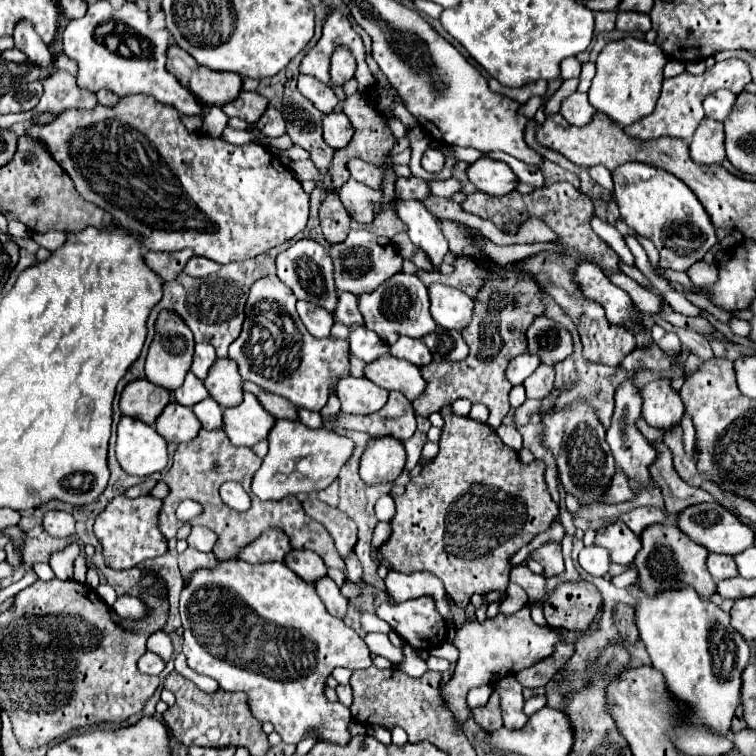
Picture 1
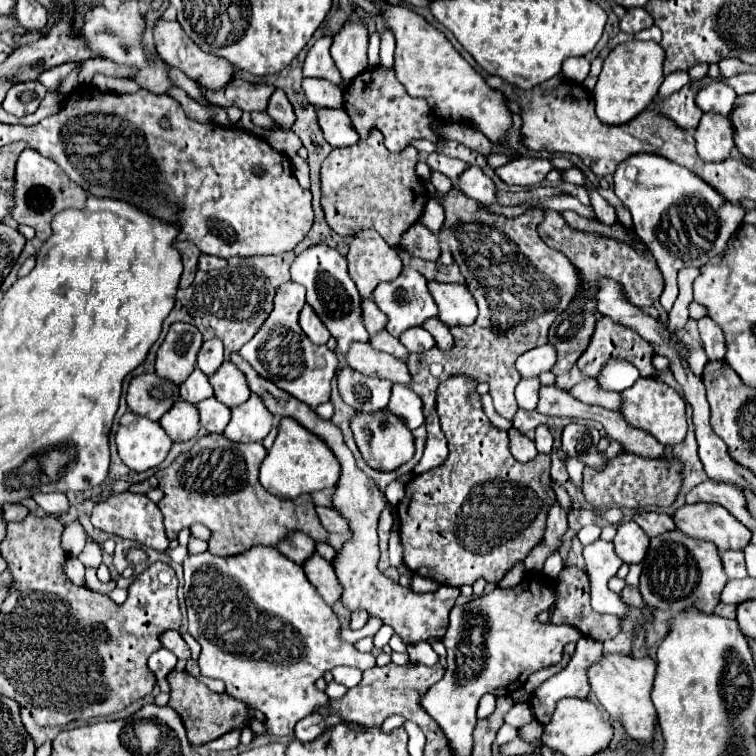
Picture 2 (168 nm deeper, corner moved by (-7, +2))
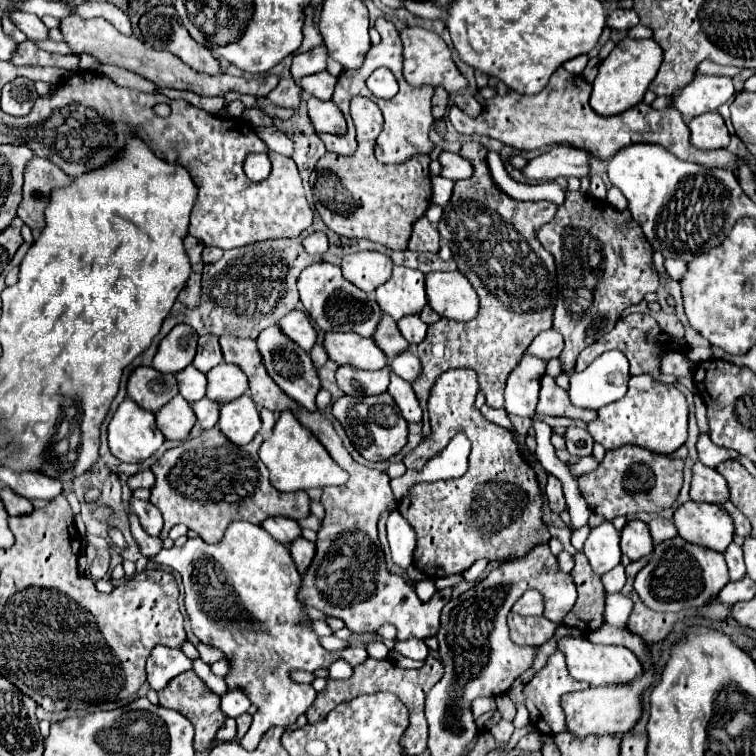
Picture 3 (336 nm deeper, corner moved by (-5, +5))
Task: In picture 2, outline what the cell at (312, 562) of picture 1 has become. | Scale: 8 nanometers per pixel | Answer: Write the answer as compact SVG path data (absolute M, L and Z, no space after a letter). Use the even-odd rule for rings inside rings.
M292 532L292 536L288 536L288 540L282 540L276 548L286 558L302 564L308 556L314 554L314 540L310 536L304 536L304 532Z

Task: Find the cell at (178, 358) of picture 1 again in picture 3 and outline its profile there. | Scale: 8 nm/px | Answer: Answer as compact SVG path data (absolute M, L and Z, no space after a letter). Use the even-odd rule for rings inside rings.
M180 323L160 341L152 367L160 373L178 373L192 363L196 355L196 345L198 333L190 325Z

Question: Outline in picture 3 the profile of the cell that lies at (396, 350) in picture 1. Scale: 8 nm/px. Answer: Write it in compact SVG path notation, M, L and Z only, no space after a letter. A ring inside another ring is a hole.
M414 315L414 317L402 317L402 321L398 321L398 329L400 329L402 337L414 347L424 341L428 325L422 323L422 319Z

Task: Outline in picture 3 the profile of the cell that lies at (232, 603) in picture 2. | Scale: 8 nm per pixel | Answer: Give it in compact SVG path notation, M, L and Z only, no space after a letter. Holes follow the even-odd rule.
M234 521L220 543L208 545L200 537L188 539L184 547L162 549L152 561L168 565L182 575L184 583L184 605L190 617L192 633L200 639L200 643L220 649L230 669L224 675L228 691L242 689L250 703L258 709L252 717L252 725L248 733L242 737L242 747L246 751L254 751L262 739L262 735L272 727L294 727L298 715L302 715L316 697L312 685L300 685L292 681L292 671L316 671L320 667L330 667L334 661L344 659L352 667L360 665L368 659L364 647L348 647L344 651L328 651L320 645L316 631L312 629L312 619L306 613L306 605L298 599L298 589L302 587L302 577L296 571L296 565L290 557L288 547L274 541L260 525L252 525L248 521Z

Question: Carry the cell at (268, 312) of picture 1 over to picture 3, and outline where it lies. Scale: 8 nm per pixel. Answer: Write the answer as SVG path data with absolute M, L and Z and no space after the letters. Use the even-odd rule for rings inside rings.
M270 325L266 327L258 339L256 339L256 345L258 345L258 351L262 355L262 361L264 361L264 367L268 371L268 375L274 379L274 383L286 393L290 395L294 401L298 401L302 407L306 407L308 411L316 411L316 403L314 403L314 397L316 393L320 391L320 377L318 377L318 369L316 365L312 363L310 355L300 347L296 345L292 339L288 339L282 329L276 325Z

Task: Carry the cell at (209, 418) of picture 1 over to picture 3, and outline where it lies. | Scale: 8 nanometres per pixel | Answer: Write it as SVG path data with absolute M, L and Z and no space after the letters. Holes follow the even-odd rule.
M200 399L196 403L192 403L192 409L198 417L198 423L204 427L204 429L212 429L218 419L220 419L220 405L216 401L210 401L210 399Z

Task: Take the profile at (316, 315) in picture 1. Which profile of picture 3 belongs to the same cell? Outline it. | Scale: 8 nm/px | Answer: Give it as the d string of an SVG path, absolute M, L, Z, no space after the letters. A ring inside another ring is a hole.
M294 309L294 311L290 311L286 317L282 317L278 323L282 325L282 331L284 331L292 341L296 341L298 345L302 345L302 349L310 351L312 345L316 343L318 333L316 333L316 329L314 329L310 317L306 315L306 311Z

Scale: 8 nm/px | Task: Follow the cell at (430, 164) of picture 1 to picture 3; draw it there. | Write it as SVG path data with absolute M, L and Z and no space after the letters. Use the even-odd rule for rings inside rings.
M442 151L442 153L438 155L438 161L440 161L440 165L442 165L440 175L446 177L446 179L458 181L458 179L466 179L466 177L472 175L472 165L470 165L470 161L462 159L462 157L456 155L456 153Z

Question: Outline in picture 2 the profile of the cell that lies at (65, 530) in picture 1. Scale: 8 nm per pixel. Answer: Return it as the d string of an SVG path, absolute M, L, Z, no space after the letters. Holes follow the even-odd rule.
M38 492L38 496L34 496L34 502L46 510L48 514L64 514L68 510L68 498L62 492L52 492L52 494L42 494Z

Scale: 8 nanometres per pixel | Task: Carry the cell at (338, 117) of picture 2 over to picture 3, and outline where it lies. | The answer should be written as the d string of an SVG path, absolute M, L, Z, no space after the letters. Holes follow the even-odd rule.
M308 97L308 115L318 133L346 133L346 119L332 101L318 101L316 97Z

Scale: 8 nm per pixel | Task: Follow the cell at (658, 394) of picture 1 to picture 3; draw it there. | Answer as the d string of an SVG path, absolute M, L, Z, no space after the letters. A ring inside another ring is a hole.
M650 375L630 377L628 393L602 409L598 409L598 421L588 423L588 431L594 441L606 449L618 449L622 445L640 445L652 453L672 453L686 441L688 431L688 405L686 397L674 387L654 381Z

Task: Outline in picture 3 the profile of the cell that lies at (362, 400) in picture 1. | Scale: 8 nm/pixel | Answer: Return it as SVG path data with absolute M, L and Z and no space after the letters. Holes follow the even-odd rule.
M342 365L336 371L336 381L346 395L362 399L362 397L384 393L388 389L388 375L390 375L390 369L362 371L362 369Z

